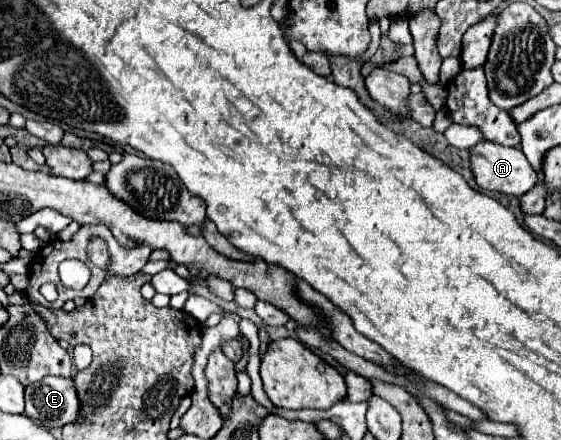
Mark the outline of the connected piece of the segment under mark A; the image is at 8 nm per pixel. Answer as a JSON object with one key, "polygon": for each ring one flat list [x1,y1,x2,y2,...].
{"polygon":[[482,140,470,148,470,168,472,168,476,184,490,192,504,192,504,194,520,198,522,194,526,194,538,184,538,174,528,164,528,160,524,160,524,154,520,152,520,148,502,146,488,140]]}

